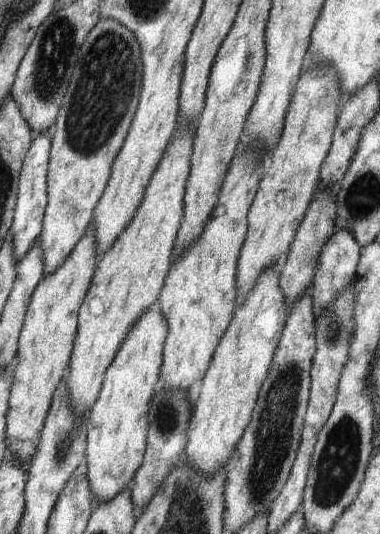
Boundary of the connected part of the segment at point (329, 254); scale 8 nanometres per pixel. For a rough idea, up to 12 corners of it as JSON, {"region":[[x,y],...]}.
{"region":[[347,229],[323,245],[309,288],[314,317],[351,281],[359,249]]}

